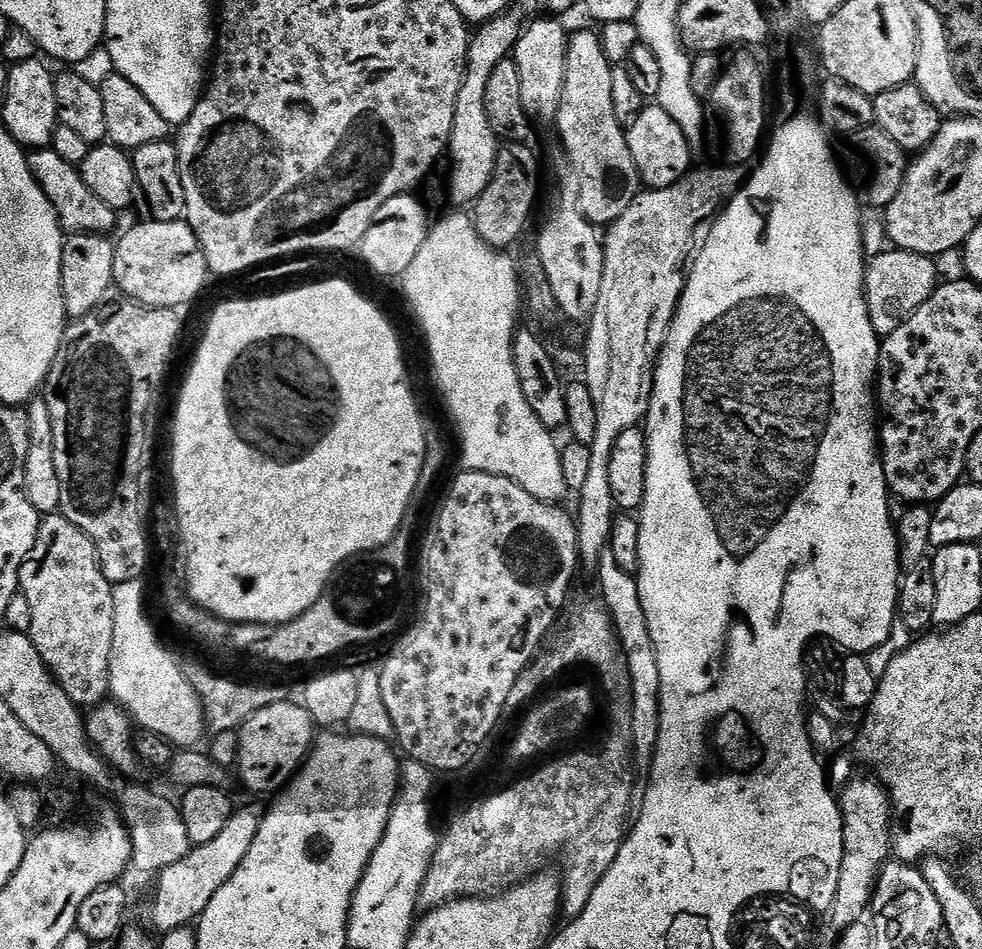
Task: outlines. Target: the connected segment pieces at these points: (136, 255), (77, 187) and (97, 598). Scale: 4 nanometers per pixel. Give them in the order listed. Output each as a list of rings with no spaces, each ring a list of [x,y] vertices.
[[[149,219],[148,224],[136,224],[121,240],[115,241],[116,253],[114,254],[114,284],[121,288],[123,295],[129,300],[137,300],[147,308],[174,308],[183,309],[183,304],[196,300],[204,283],[210,280],[208,263],[204,257],[202,246],[194,234],[194,230],[183,219],[174,222],[162,222]]]
[[[32,150],[27,153],[30,174],[38,181],[41,190],[50,198],[56,211],[56,217],[65,233],[90,232],[93,234],[111,233],[116,224],[117,209],[106,206],[86,182],[82,182],[80,169],[70,166],[70,162],[62,162],[58,154],[50,150]]]
[[[48,514],[40,522],[40,538],[28,561],[20,571],[20,592],[30,602],[34,622],[28,635],[31,636],[42,662],[52,671],[52,677],[66,690],[77,706],[91,710],[110,696],[110,658],[114,642],[114,594],[113,585],[100,569],[100,559],[90,537],[63,514]]]

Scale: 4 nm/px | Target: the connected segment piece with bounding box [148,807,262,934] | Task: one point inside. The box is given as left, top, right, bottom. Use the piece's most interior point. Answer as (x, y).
(183, 891)

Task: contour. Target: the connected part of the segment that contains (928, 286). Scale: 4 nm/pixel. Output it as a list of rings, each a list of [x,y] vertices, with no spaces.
[[[886,250],[882,254],[871,257],[864,270],[864,297],[870,314],[870,322],[876,335],[883,338],[890,335],[902,321],[922,302],[930,298],[930,294],[938,287],[936,280],[937,261],[931,256]]]

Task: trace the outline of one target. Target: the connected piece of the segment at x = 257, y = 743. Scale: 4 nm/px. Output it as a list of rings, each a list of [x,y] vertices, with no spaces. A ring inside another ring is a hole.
[[[285,698],[275,704],[266,706],[254,713],[250,719],[239,729],[240,745],[238,746],[238,760],[236,768],[240,772],[240,780],[252,792],[272,792],[276,794],[291,781],[292,777],[300,771],[310,749],[314,744],[314,721],[311,714],[306,711],[303,703],[291,704],[291,699]]]

